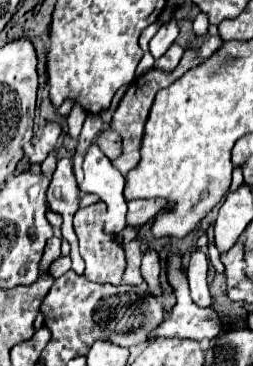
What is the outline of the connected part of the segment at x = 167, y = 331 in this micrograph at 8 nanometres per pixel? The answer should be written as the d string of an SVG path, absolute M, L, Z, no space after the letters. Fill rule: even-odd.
M179 253L169 255L167 275L171 287L175 289L177 303L169 317L155 329L153 337L187 337L195 341L217 337L223 329L221 319L213 309L203 309L189 297L189 285L185 273L181 271Z

